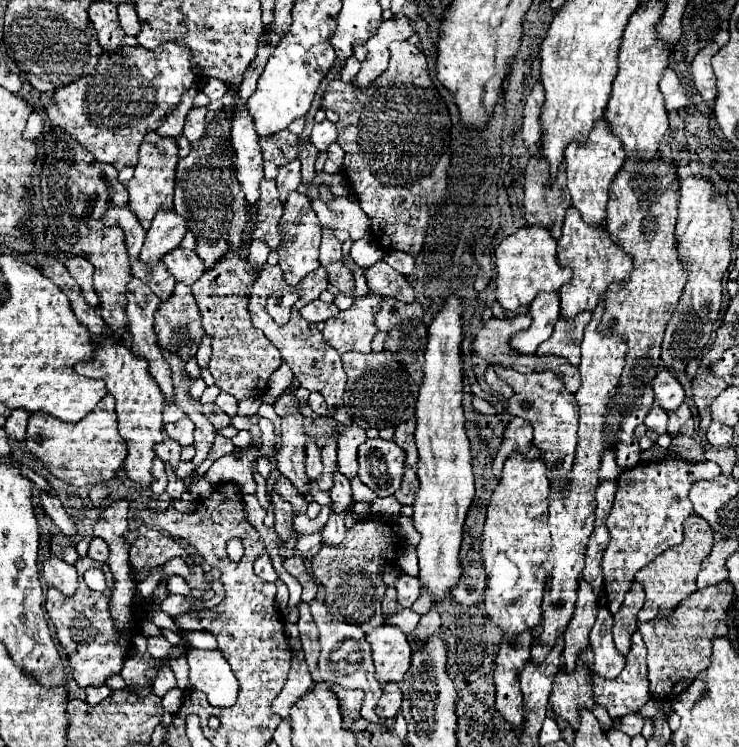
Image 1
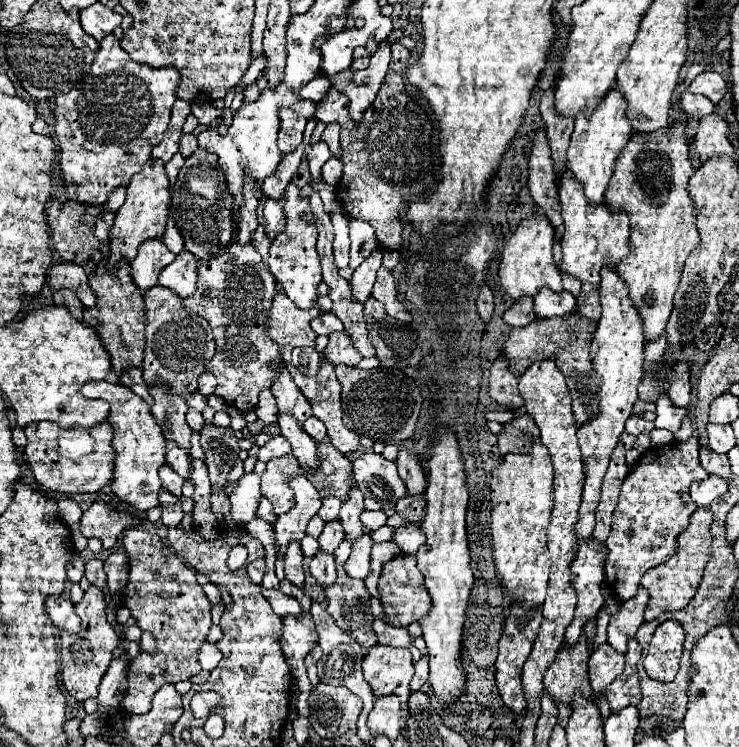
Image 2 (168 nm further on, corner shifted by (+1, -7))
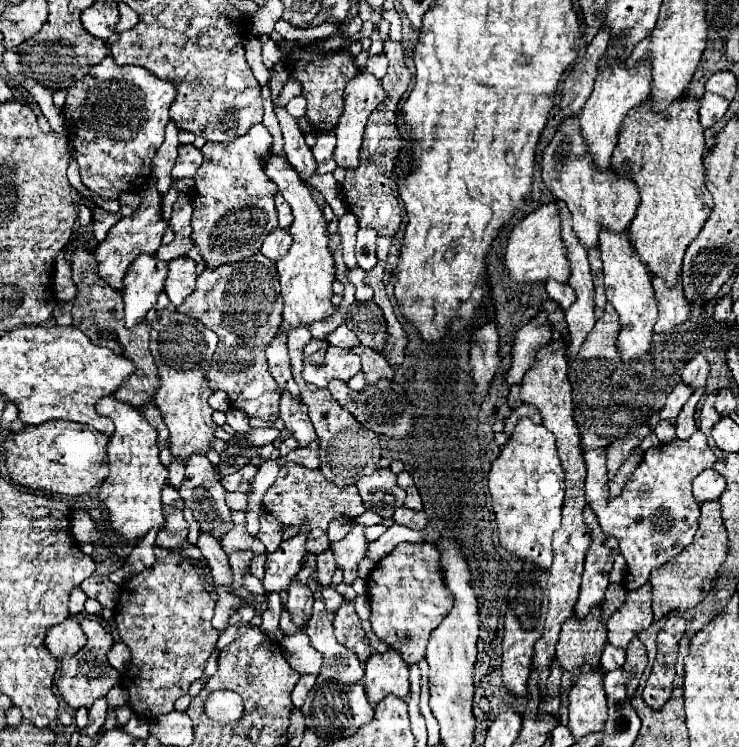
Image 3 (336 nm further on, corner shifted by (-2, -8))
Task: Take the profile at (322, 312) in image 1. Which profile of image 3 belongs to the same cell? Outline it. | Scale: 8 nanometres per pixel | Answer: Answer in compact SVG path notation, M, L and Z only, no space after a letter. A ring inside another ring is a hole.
M340 325L336 331L332 331L328 335L328 343L336 345L336 347L346 347L346 349L354 349L354 347L360 345L358 339L356 339L356 335L346 325Z

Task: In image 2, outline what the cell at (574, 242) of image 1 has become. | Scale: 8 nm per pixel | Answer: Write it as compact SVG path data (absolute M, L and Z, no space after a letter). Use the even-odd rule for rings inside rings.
M567 170L561 186L559 186L559 200L561 200L561 216L563 216L563 238L561 238L561 274L569 274L577 278L581 284L599 286L601 282L601 270L603 266L617 268L619 262L623 262L631 254L629 246L629 218L625 214L613 214L609 208L603 206L591 206L585 200L583 188L577 180L573 180L573 174Z

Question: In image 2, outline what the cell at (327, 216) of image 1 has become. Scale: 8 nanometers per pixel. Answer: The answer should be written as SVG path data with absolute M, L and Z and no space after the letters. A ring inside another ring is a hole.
M349 218L349 238L351 238L351 262L349 266L355 270L377 246L377 238L373 228L367 222Z

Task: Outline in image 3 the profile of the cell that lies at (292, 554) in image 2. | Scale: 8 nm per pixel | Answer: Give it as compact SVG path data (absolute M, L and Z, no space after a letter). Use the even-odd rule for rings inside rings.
M292 581L290 589L288 589L288 611L290 611L290 617L294 621L296 627L304 629L310 615L312 615L312 593L308 589L308 585L300 585L296 581Z

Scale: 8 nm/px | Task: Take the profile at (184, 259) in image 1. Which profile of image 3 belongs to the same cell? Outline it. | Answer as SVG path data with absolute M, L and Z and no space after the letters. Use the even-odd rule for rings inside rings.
M178 257L174 261L168 261L168 277L164 291L172 305L180 305L194 291L196 275L196 263L192 259Z

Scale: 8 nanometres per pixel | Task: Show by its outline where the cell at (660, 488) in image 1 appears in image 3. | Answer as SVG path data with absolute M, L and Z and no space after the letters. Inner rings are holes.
M696 431L686 441L674 439L672 443L652 447L644 453L642 463L628 477L622 495L618 497L610 497L606 449L588 450L584 460L588 469L585 480L588 505L598 515L602 531L620 541L620 553L628 563L624 585L630 591L636 591L648 581L654 567L668 563L692 543L700 517L700 503L692 495L692 481L704 469L712 467L716 457L710 451L702 431Z

